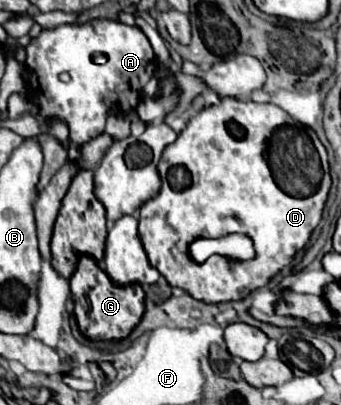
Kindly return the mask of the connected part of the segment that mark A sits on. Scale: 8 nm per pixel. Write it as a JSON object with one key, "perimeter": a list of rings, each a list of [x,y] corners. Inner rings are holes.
{"perimeter":[[[91,20],[87,24],[63,24],[57,28],[41,30],[37,38],[31,40],[27,50],[27,66],[31,70],[31,90],[39,102],[41,116],[51,116],[57,120],[65,120],[69,124],[69,160],[75,160],[79,154],[79,144],[99,136],[105,130],[105,118],[111,108],[121,108],[123,112],[129,112],[137,106],[141,100],[141,88],[149,82],[149,78],[155,74],[157,58],[153,54],[153,48],[147,40],[147,36],[137,26],[125,26],[115,20]],[[95,56],[105,56],[105,64],[97,64]],[[61,72],[69,72],[69,82],[63,82],[59,78]]]}

